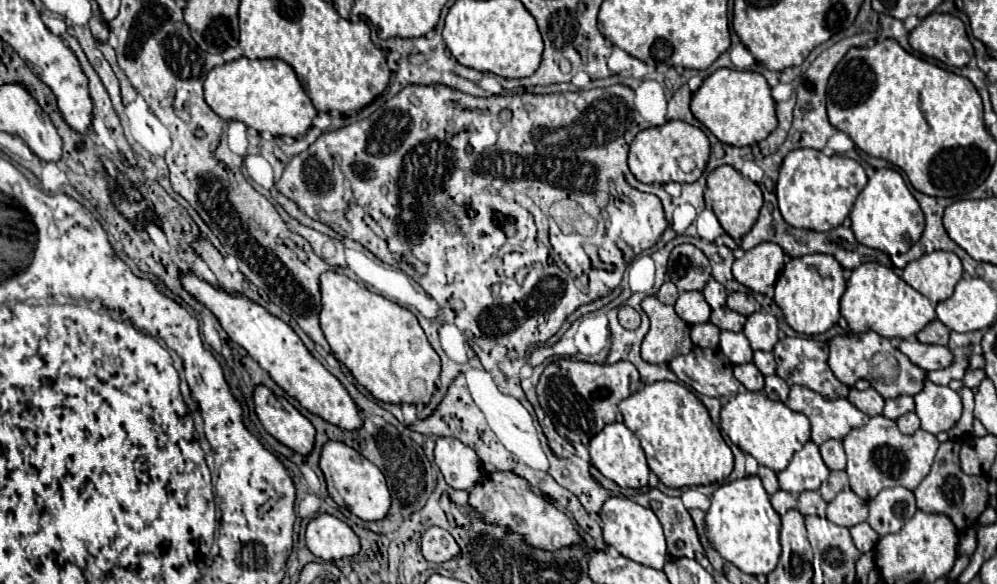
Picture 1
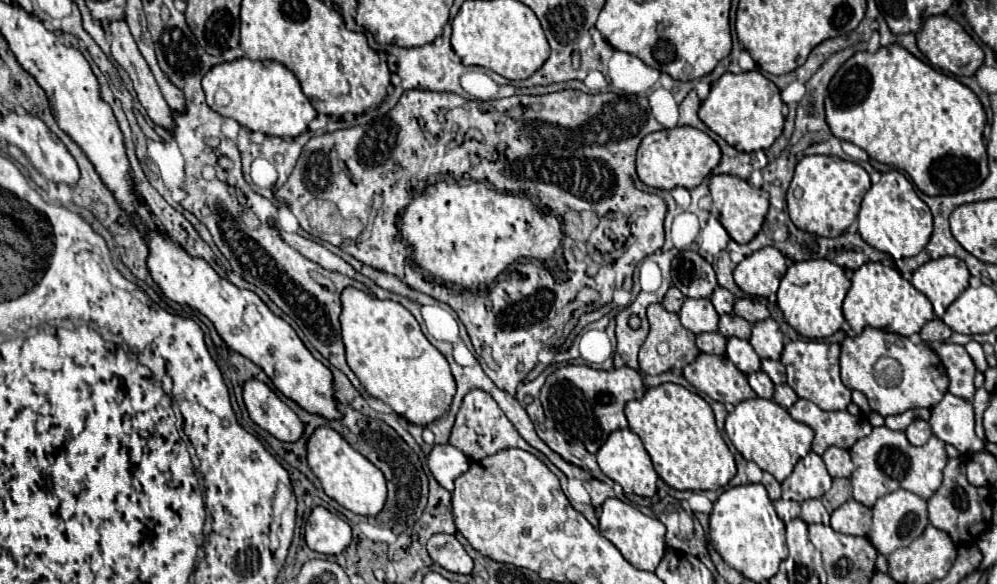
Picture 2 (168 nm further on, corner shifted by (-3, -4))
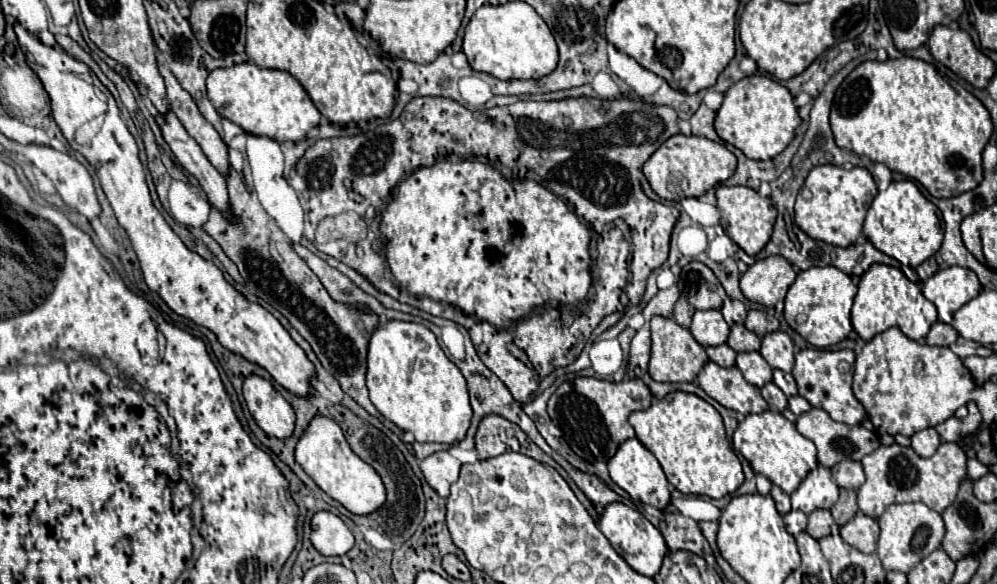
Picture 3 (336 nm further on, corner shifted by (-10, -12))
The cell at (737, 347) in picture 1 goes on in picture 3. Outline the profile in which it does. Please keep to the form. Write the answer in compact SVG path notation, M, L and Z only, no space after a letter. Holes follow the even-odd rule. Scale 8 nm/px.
M740 352L736 358L736 366L744 374L744 378L758 388L772 380L772 368L766 364L760 352Z

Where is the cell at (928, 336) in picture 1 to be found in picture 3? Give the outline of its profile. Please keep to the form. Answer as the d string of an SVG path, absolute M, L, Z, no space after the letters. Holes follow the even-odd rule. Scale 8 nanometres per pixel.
M936 322L926 336L926 344L928 346L950 346L956 342L956 338L958 338L958 332L952 326L944 322Z

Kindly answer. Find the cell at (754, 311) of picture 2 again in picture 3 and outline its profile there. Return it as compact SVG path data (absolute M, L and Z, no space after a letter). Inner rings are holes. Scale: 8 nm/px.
M750 310L748 318L746 318L746 328L752 330L758 338L764 338L768 332L778 330L778 320L770 314L766 314L764 310Z

